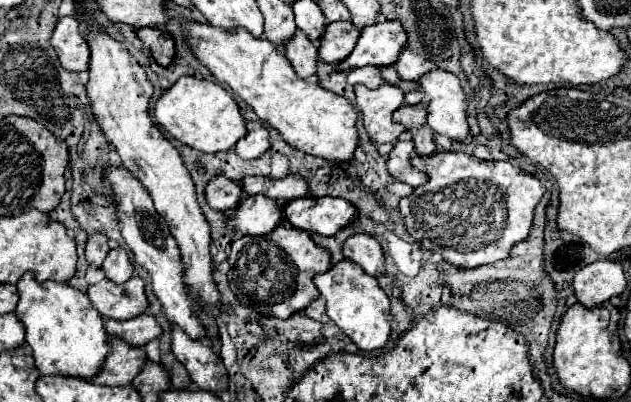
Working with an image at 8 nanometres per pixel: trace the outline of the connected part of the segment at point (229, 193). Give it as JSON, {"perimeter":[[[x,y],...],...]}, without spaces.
{"perimeter":[[[212,178],[206,186],[206,200],[214,210],[236,210],[244,200],[244,190],[240,182],[232,182],[230,178]]]}

